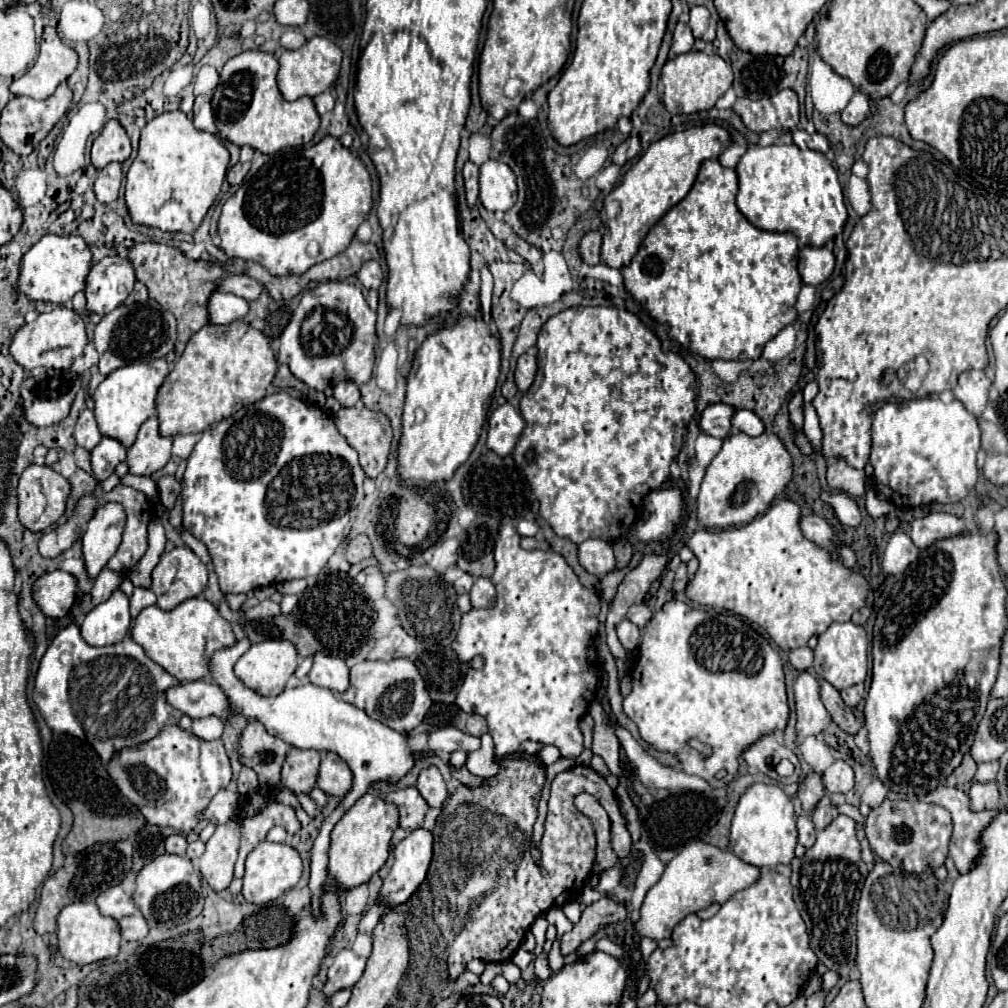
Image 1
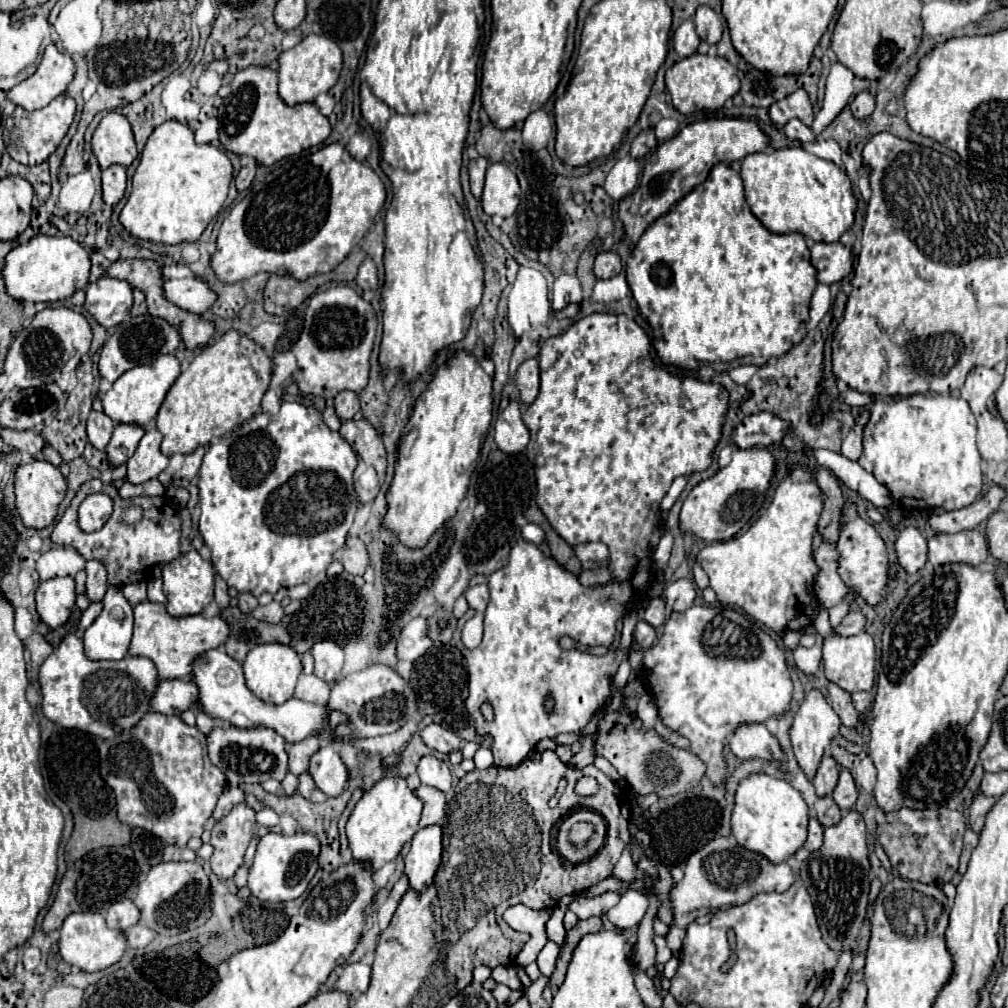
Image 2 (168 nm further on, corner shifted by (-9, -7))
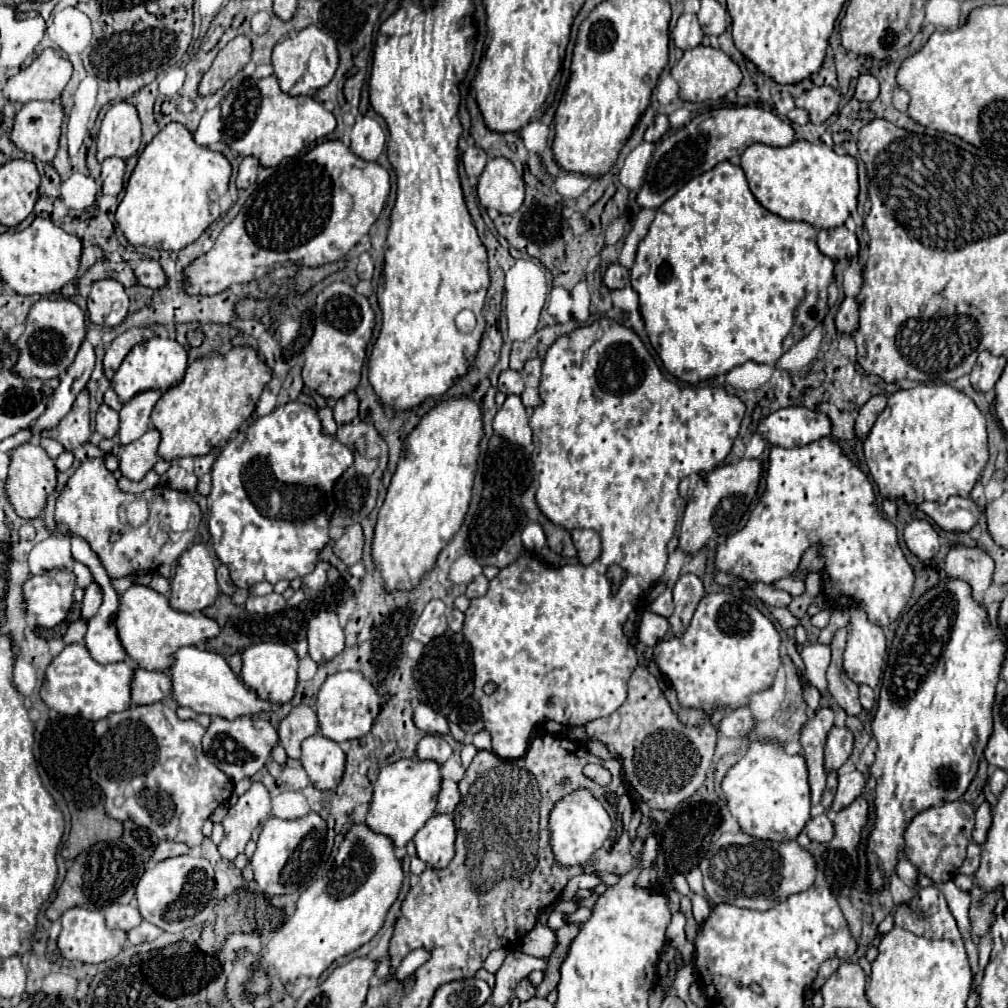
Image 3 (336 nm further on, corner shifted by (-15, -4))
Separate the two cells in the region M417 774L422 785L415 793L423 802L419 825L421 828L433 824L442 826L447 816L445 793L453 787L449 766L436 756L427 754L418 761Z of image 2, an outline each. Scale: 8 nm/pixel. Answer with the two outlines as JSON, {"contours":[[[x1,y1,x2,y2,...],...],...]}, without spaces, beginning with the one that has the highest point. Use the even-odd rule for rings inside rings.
{"contours":[[[432,754,422,756,418,761,417,774,422,785,433,786,449,792,453,787,453,776,449,766]],[[421,785,415,793,423,802,420,827,424,828,433,824,442,826,447,816,445,792,433,786]]]}

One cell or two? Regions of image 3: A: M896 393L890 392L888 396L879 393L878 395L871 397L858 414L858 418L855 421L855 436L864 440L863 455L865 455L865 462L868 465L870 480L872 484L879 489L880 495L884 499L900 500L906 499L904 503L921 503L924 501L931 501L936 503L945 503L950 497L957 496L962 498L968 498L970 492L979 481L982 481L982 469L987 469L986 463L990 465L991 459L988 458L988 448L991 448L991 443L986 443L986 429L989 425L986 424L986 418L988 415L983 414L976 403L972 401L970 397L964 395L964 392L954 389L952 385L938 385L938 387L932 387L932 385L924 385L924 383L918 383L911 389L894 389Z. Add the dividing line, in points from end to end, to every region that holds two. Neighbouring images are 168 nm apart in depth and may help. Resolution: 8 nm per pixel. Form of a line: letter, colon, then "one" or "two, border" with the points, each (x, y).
A: two, border (887, 396), (885, 407), (876, 417), (865, 440)

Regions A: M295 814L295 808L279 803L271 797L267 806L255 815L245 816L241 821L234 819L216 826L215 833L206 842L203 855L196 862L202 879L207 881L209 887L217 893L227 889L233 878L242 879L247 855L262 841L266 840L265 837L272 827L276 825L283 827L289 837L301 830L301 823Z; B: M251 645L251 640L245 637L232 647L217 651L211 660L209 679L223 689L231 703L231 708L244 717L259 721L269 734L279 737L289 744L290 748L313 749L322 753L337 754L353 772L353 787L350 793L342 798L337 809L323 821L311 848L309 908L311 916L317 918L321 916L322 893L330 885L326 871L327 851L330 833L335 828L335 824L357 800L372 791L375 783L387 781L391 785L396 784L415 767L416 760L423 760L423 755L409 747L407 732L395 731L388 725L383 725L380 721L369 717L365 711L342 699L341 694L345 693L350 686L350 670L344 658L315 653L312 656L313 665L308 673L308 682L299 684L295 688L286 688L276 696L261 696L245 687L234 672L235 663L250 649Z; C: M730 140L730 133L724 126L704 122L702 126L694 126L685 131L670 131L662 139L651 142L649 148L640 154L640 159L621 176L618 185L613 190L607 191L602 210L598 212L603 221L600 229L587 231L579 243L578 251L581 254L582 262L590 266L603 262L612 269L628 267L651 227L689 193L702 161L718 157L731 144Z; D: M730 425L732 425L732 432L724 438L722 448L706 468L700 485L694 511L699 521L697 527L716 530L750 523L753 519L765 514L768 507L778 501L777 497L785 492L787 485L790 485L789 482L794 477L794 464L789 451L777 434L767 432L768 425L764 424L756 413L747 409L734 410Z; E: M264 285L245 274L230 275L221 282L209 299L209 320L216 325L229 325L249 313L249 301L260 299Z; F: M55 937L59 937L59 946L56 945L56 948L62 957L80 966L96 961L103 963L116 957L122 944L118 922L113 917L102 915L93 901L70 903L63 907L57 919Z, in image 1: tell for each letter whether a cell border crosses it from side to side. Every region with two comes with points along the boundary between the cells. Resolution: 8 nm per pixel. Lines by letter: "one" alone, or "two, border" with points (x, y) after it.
A: two, border (239, 821), (239, 843), (237, 857), (233, 865), (234, 877)
B: two, border (309, 682), (325, 686), (340, 694)
C: two, border (599, 229), (601, 234), (600, 259), (602, 261)
D: two, border (732, 432), (740, 430), (751, 435), (767, 432)
E: two, border (217, 290), (232, 292), (248, 301)
F: one

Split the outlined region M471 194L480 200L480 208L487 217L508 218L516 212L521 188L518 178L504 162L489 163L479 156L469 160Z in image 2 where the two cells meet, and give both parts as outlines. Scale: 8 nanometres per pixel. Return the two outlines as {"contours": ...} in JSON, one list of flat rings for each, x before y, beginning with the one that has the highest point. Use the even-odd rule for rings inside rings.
{"contours":[[[479,156,474,160,469,160,469,163,468,174,470,174,469,184,472,191,471,194,480,200,483,192,486,169,488,168,489,162,486,158]],[[504,162,489,163,480,208,487,217,508,218,516,212,521,197,518,178]]]}

